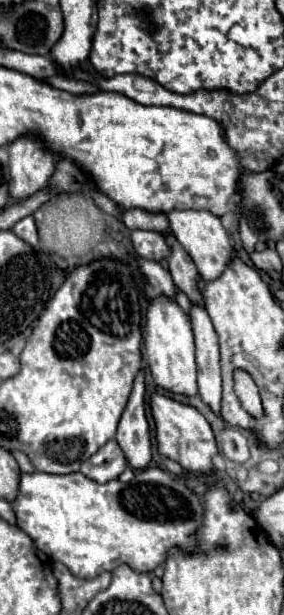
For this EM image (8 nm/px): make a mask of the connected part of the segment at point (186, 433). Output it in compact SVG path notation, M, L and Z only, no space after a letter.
M153 393L151 395L151 415L155 419L157 451L163 457L169 457L169 459L177 461L183 469L187 469L191 473L201 471L201 473L209 475L209 471L213 471L211 457L213 457L213 453L217 453L215 437L213 437L211 425L207 423L207 419L195 407L185 405L181 401L175 401L167 395Z

